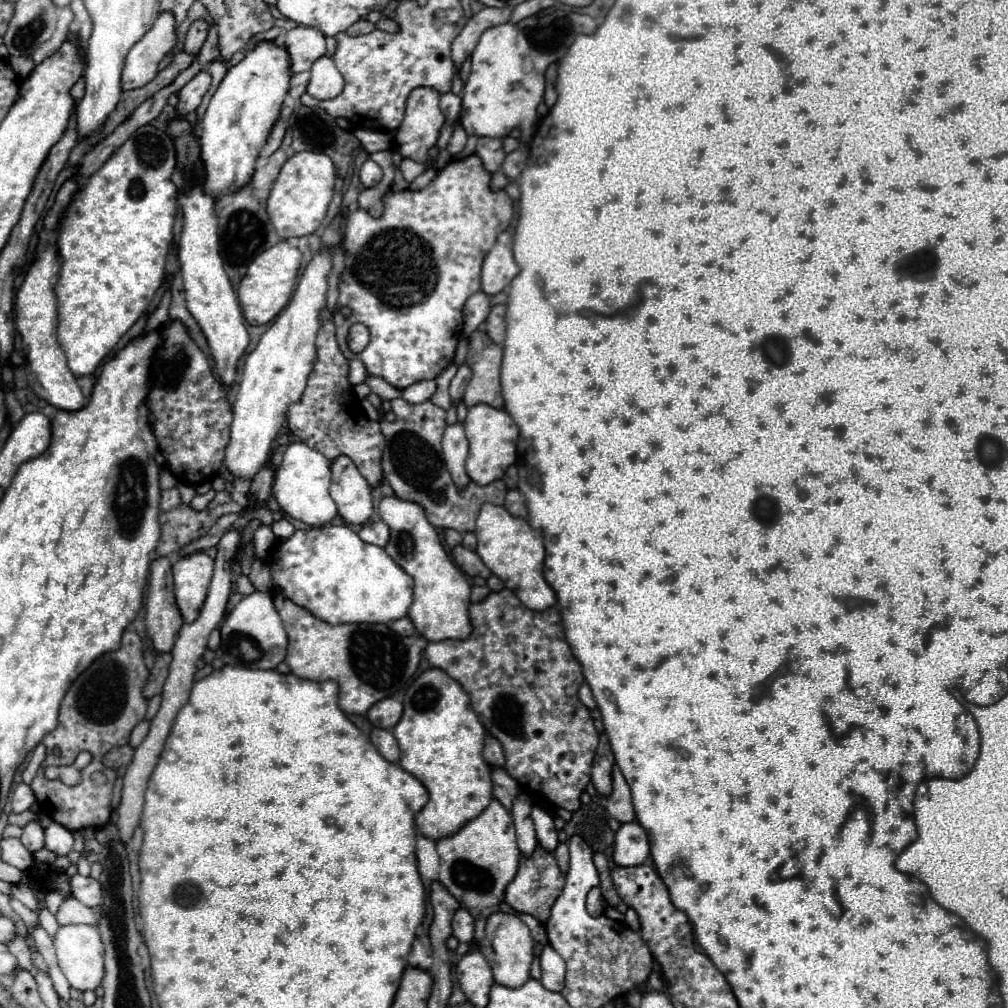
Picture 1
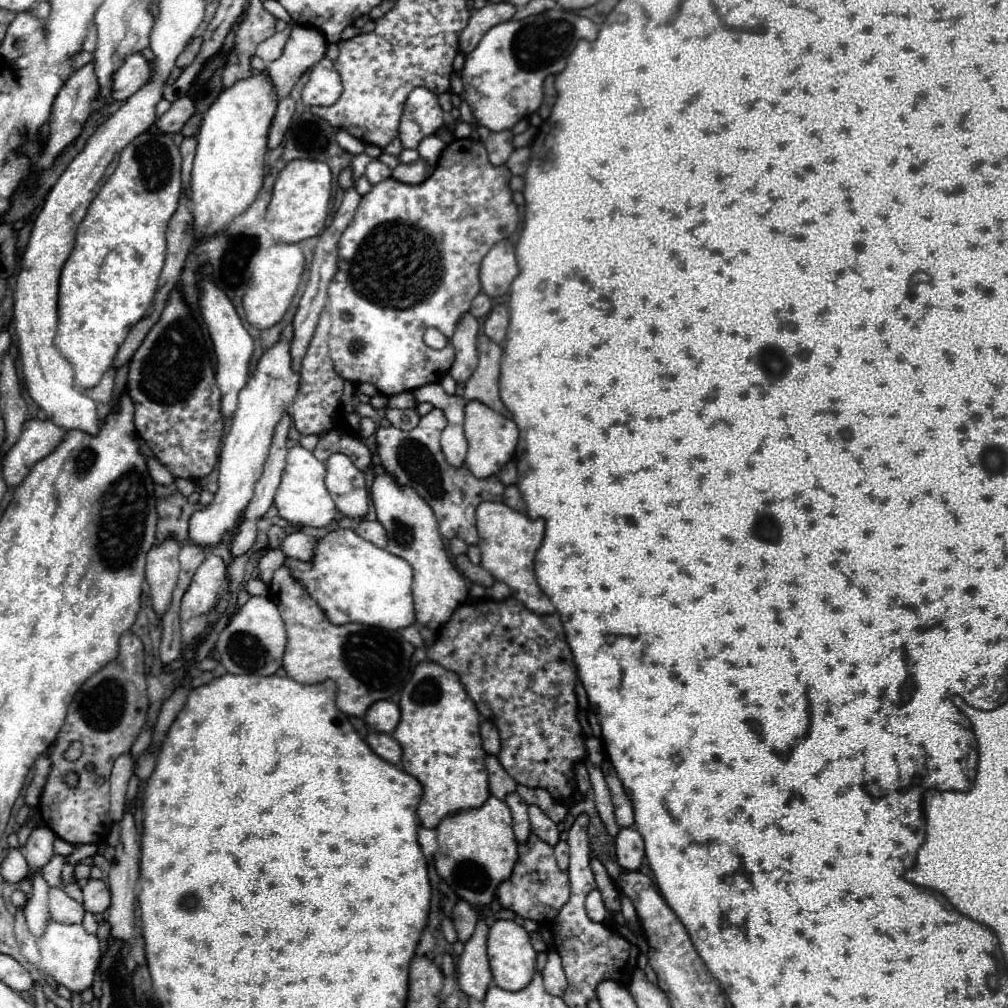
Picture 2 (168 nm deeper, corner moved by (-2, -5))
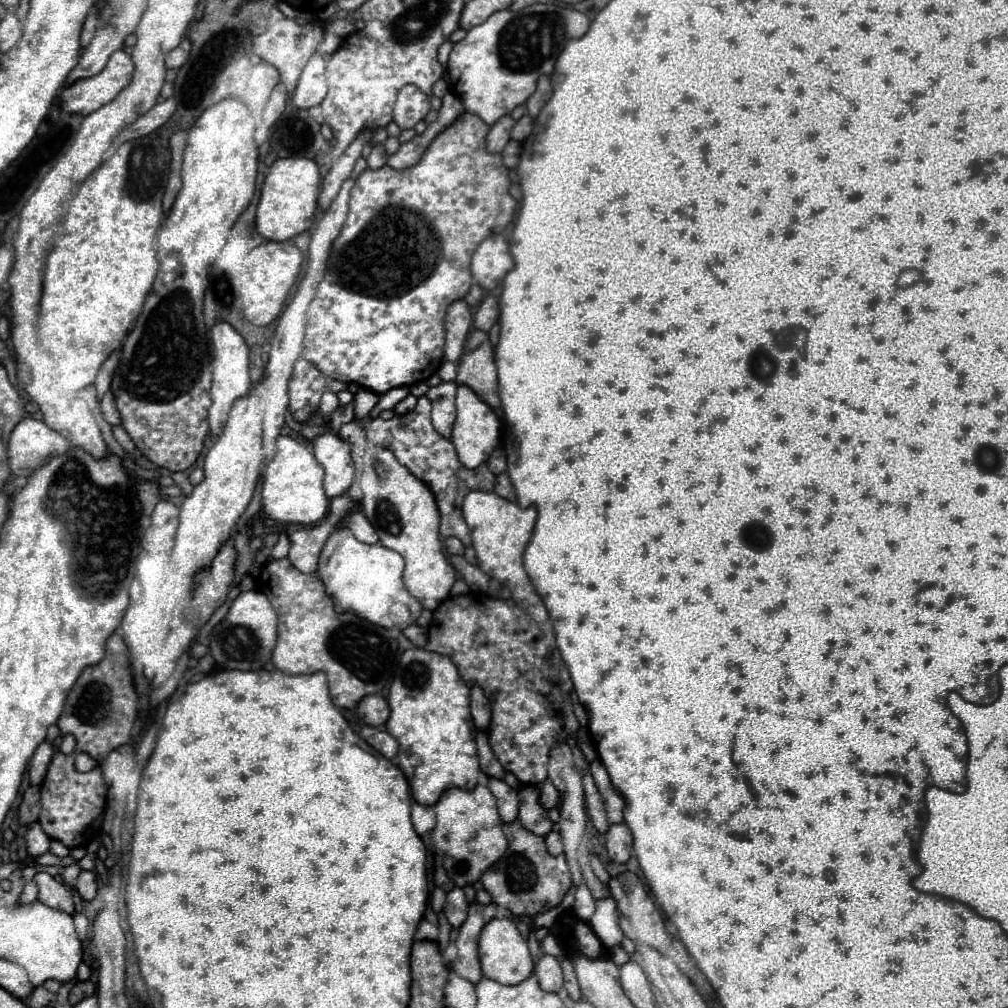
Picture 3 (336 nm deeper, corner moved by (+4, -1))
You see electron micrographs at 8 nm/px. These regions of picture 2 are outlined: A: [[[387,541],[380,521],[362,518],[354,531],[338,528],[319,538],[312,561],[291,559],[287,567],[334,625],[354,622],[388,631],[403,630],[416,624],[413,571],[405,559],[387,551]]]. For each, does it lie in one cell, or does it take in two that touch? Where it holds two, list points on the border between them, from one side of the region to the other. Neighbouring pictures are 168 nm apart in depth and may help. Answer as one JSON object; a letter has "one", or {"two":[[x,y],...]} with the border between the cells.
{"A":{"two":[[354,532],[366,540],[385,548]]}}

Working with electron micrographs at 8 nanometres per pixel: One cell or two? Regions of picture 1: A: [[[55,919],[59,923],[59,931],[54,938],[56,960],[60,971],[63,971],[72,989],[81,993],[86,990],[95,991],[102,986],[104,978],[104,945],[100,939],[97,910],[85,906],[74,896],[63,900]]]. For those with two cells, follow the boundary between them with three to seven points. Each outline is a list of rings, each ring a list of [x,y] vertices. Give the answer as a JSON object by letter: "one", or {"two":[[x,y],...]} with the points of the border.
{"A":{"two":[[60,926],[69,923],[84,923],[95,927]]}}

